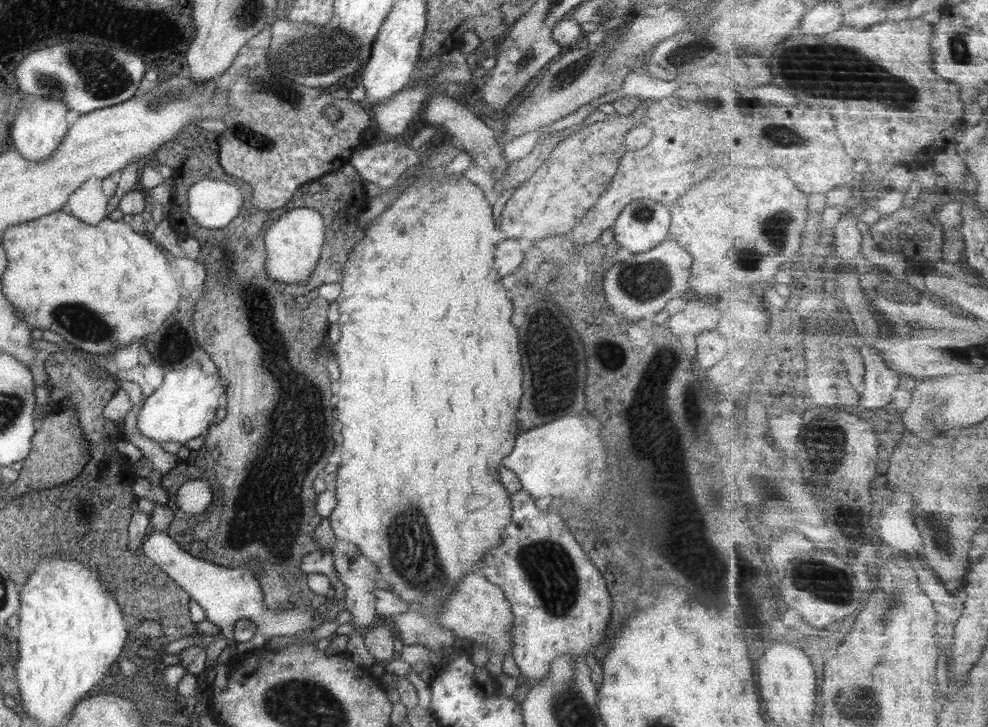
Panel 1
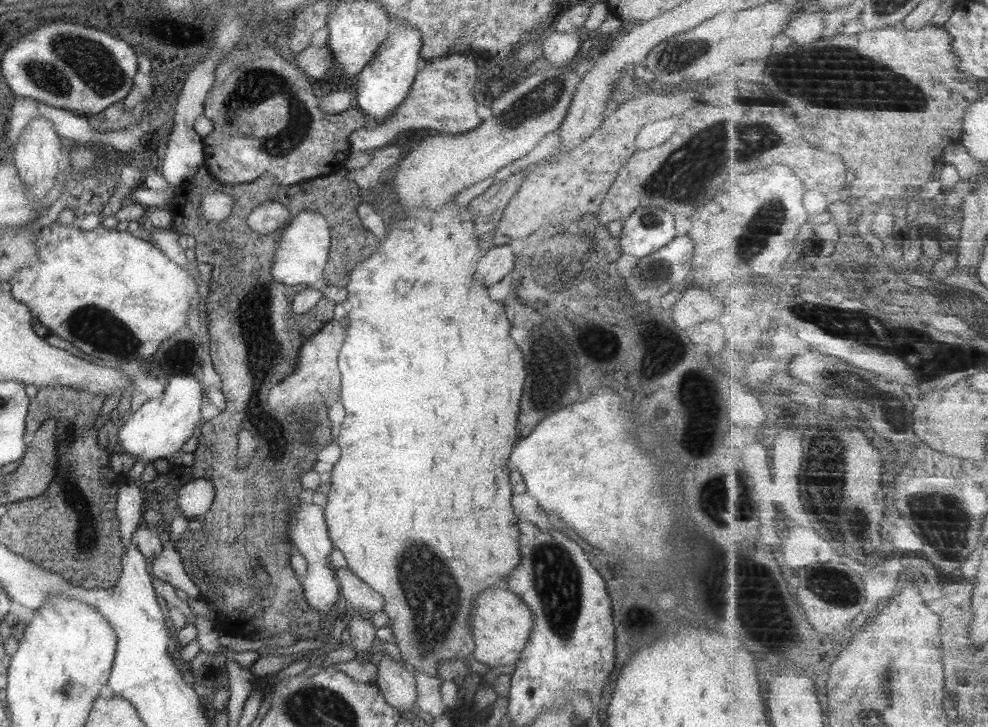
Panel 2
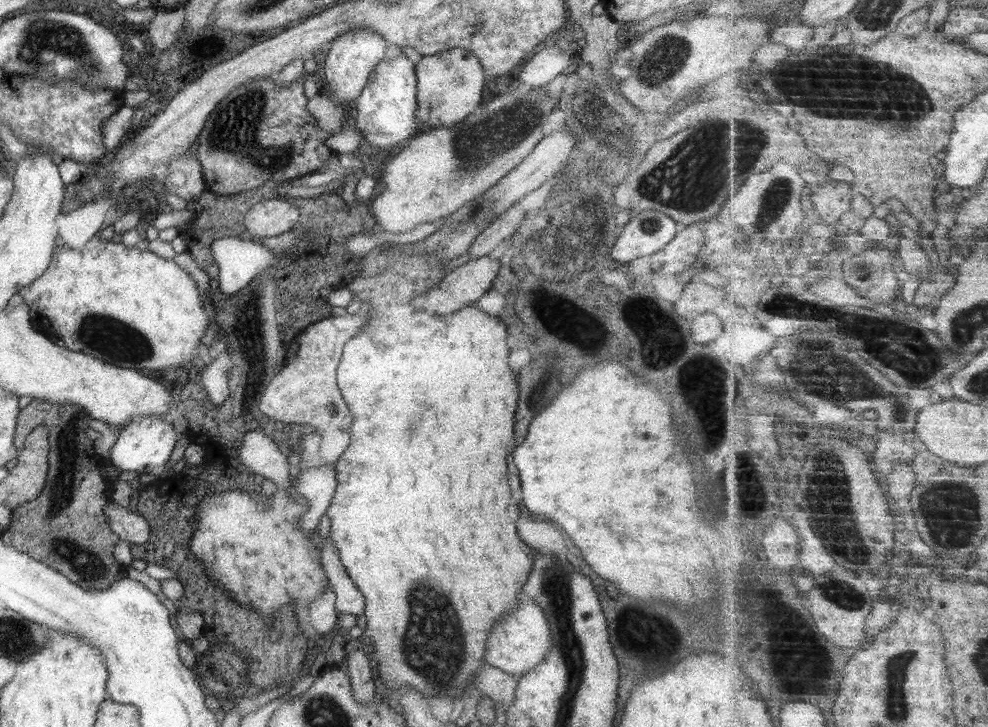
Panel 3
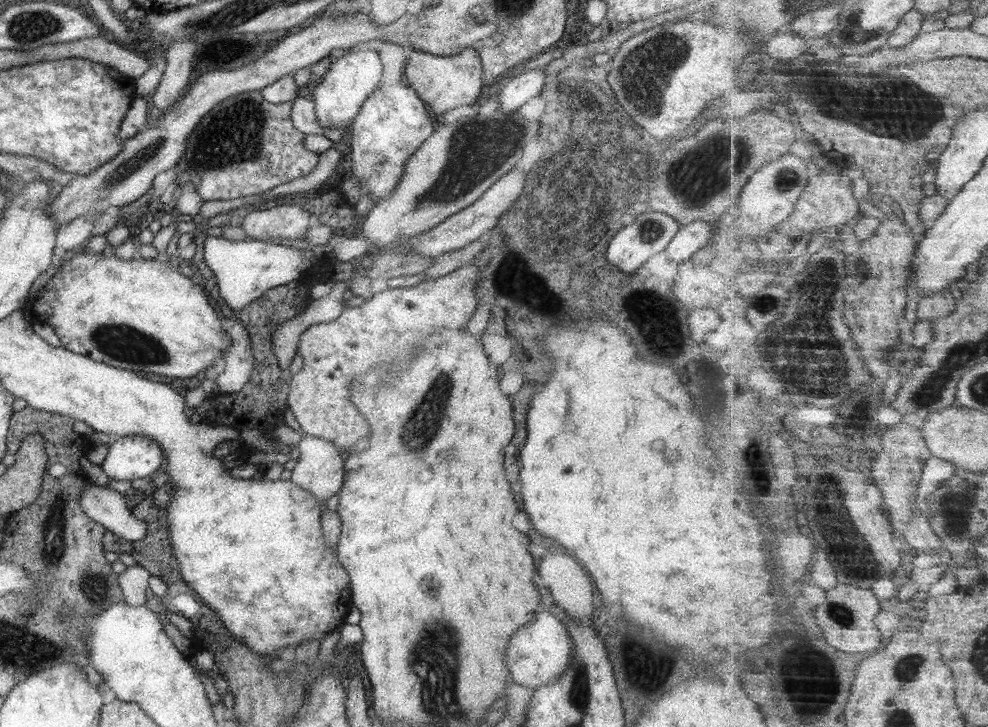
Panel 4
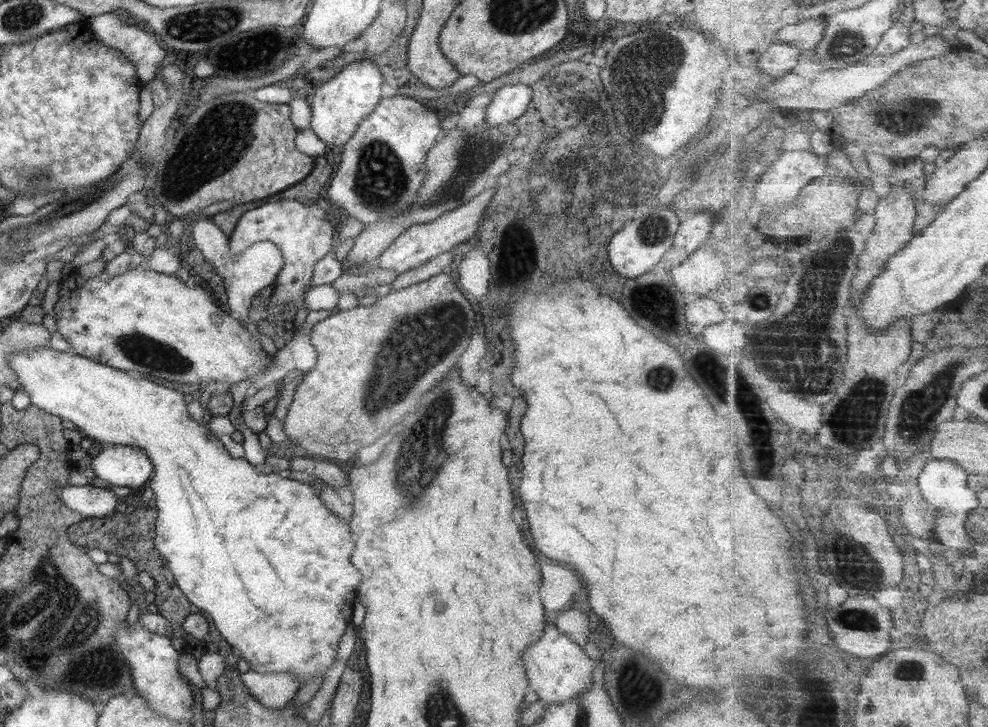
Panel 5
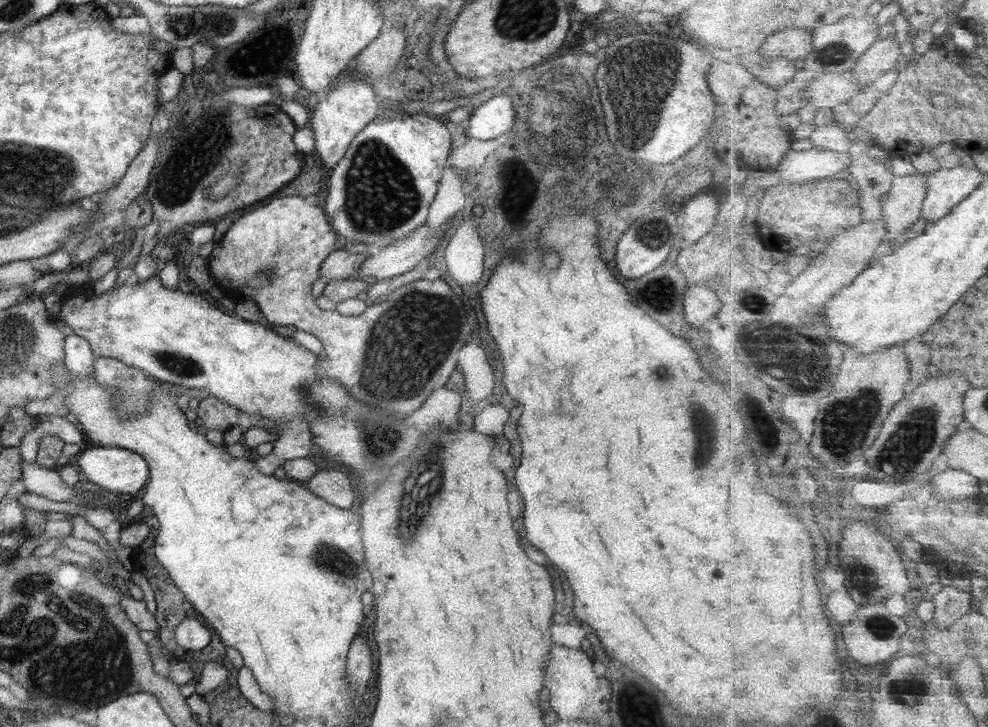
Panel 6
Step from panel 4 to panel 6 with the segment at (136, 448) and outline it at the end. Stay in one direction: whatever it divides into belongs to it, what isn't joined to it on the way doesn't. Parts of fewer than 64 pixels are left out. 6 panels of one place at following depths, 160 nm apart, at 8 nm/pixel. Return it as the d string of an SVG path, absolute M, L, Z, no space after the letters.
M91 447L80 450L75 468L83 472L89 482L97 484L103 490L113 493L125 492L130 496L143 490L148 479L148 468L143 458L137 453L119 447Z

